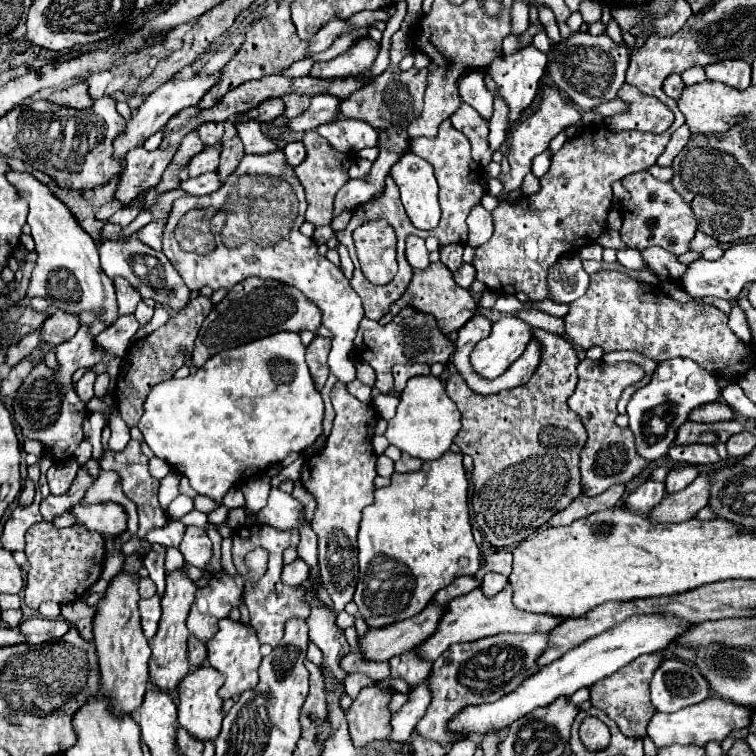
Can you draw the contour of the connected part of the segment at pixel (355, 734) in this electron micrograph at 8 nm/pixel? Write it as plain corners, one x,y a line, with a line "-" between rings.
379,684
367,686
353,700
351,710
345,712
349,722
349,734
355,748
365,746
373,740
385,740
389,736
389,702
393,692
379,688

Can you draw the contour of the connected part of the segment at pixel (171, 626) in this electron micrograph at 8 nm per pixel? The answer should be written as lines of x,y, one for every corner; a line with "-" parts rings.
181,570
167,574
167,588
161,598
163,616
159,620
159,628
157,628
155,636
149,640
149,646
153,650
151,660
149,660
149,672
151,672
149,678
155,688
159,688
167,694
173,694
177,690
177,684
181,682
181,678
185,678
189,674
189,662
187,662
189,630
185,626
185,620
187,620
189,608
195,600
195,592
197,592
197,586
185,574
181,574

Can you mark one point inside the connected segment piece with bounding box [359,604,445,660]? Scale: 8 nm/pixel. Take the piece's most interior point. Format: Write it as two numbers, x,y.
382,644

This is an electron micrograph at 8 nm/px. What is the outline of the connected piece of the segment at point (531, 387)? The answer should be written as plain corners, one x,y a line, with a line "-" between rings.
533,330
533,338
543,344
543,356
537,372
523,386
505,390
493,396
483,396
473,392
465,380
455,374
447,380
445,388
449,398
457,404
463,418
463,428
455,438
455,444
463,454
469,454
475,462
473,470
473,496
471,506
475,522
483,530
485,538
495,548
515,548
529,536
533,536
547,520
569,506
581,494
581,474
579,474
579,454
585,446
587,432
581,418
567,406
569,396
577,386
577,352
573,344
557,334
545,330

